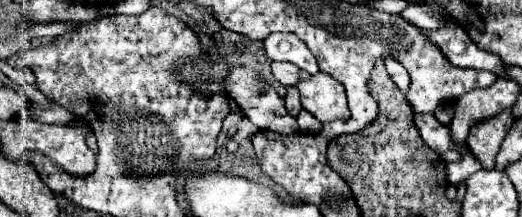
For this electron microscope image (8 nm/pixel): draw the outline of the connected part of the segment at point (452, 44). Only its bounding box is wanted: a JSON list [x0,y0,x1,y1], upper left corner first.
[420,25,504,77]

